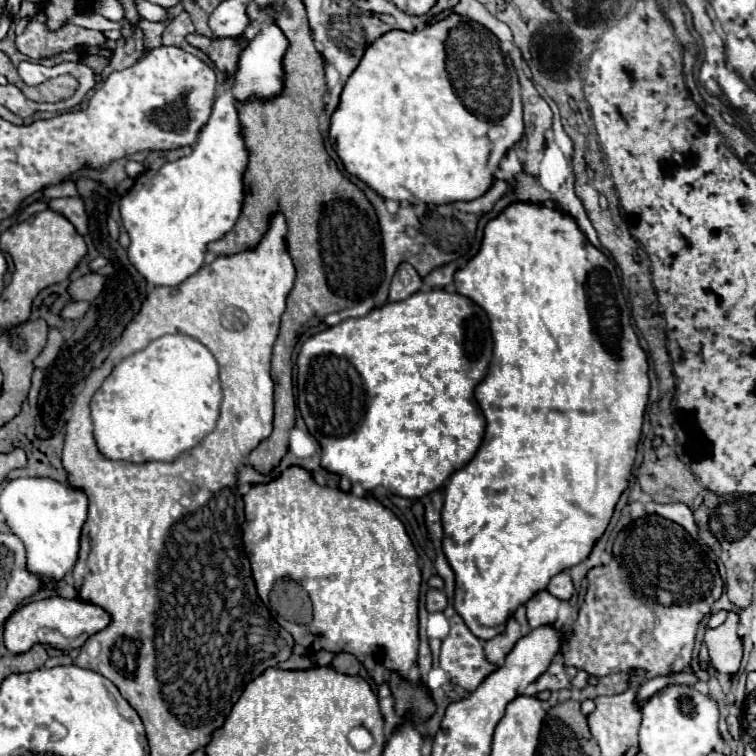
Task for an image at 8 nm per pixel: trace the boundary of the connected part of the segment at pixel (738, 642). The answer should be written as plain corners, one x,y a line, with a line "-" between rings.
728,613
726,621
720,627
708,629
704,635
704,643
708,647
712,665
720,673
734,675
740,667
742,639
738,637
736,627
738,627
738,615

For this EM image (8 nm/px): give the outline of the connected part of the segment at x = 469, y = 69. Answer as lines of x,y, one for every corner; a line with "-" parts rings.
452,13
444,21
438,21
434,25
428,25
422,33
406,33
406,31
388,31
386,35
378,37
364,53
360,65
350,75
342,97
340,107
332,115
330,125
330,141
334,143
334,149
338,157
344,163
344,169
364,181
372,191
376,191
382,199
392,199
398,203
410,203
410,205
446,205
456,201
472,201
476,197
482,197
492,181
496,179
496,171
500,165
500,159
522,139
524,123
522,123
522,101
520,101
520,85
516,77
516,69
512,65
512,59
508,53
500,51
498,39
492,37
488,29
478,25
478,31
470,21
464,17

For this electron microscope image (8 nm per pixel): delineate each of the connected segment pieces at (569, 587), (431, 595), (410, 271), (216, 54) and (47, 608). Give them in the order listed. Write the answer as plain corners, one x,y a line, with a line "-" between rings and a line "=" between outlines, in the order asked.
566,571
554,575
548,583
548,593
552,593
556,599
562,599
562,601
568,601
572,595
574,595
574,585
572,585
572,579
=
428,589
426,593
426,609
428,613
442,611
446,607
446,595
440,589
=
402,263
392,279
392,285
390,285
390,295
388,295
388,301
404,301
408,299
412,293
420,291
422,287
422,279
418,277
416,269
410,265
410,263
=
186,35
186,41
198,49
202,49
220,71
232,75
238,67
238,55
240,55
240,45
236,39
208,39
202,35
=
48,597
42,601
32,601
22,605
18,611
10,615
4,625
4,645
10,653
20,655
30,651
36,644
48,644
60,651
79,648
94,633
106,629
110,625
110,615
92,603
80,599
62,599
62,597

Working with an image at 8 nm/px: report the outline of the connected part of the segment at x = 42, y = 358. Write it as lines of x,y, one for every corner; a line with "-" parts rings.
50,329
50,333
48,333
48,343
46,343
44,351
36,357
34,365
36,365
38,369
46,369
46,367
56,359
60,347
62,347
62,335
60,335
60,331

